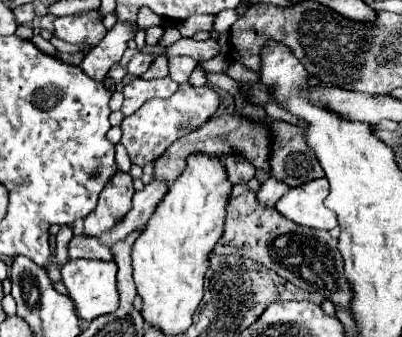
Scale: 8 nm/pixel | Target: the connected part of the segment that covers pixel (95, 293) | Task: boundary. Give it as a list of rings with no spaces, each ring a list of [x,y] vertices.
[[[72,259],[62,269],[62,283],[68,289],[68,297],[74,303],[78,319],[92,321],[100,315],[112,313],[118,307],[118,289],[116,289],[116,263],[114,261],[96,261],[96,259]]]

